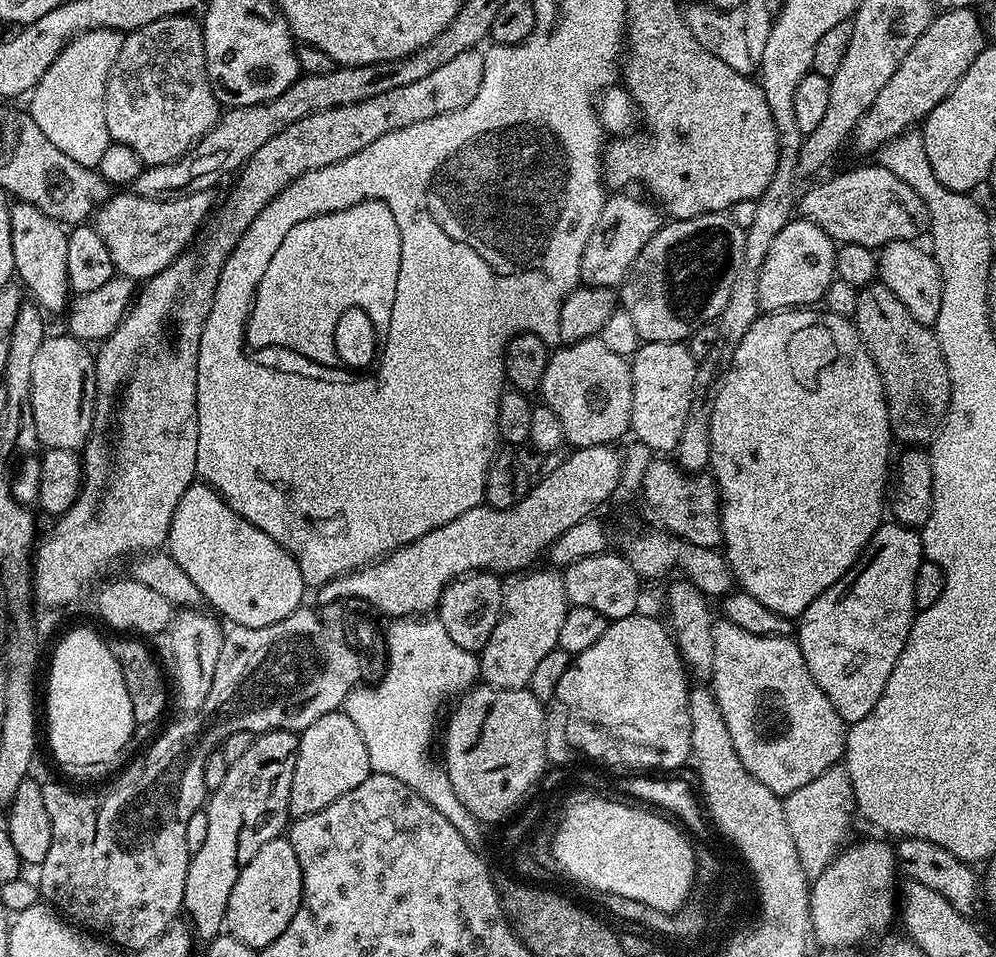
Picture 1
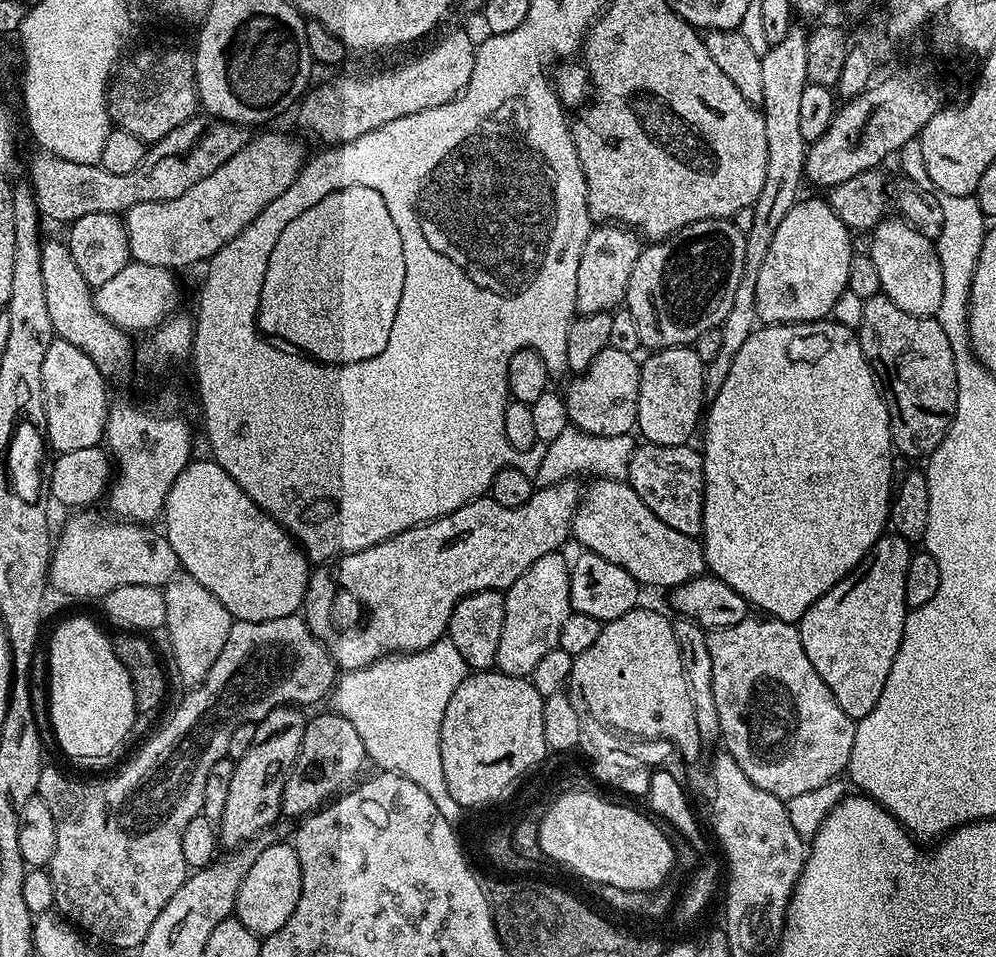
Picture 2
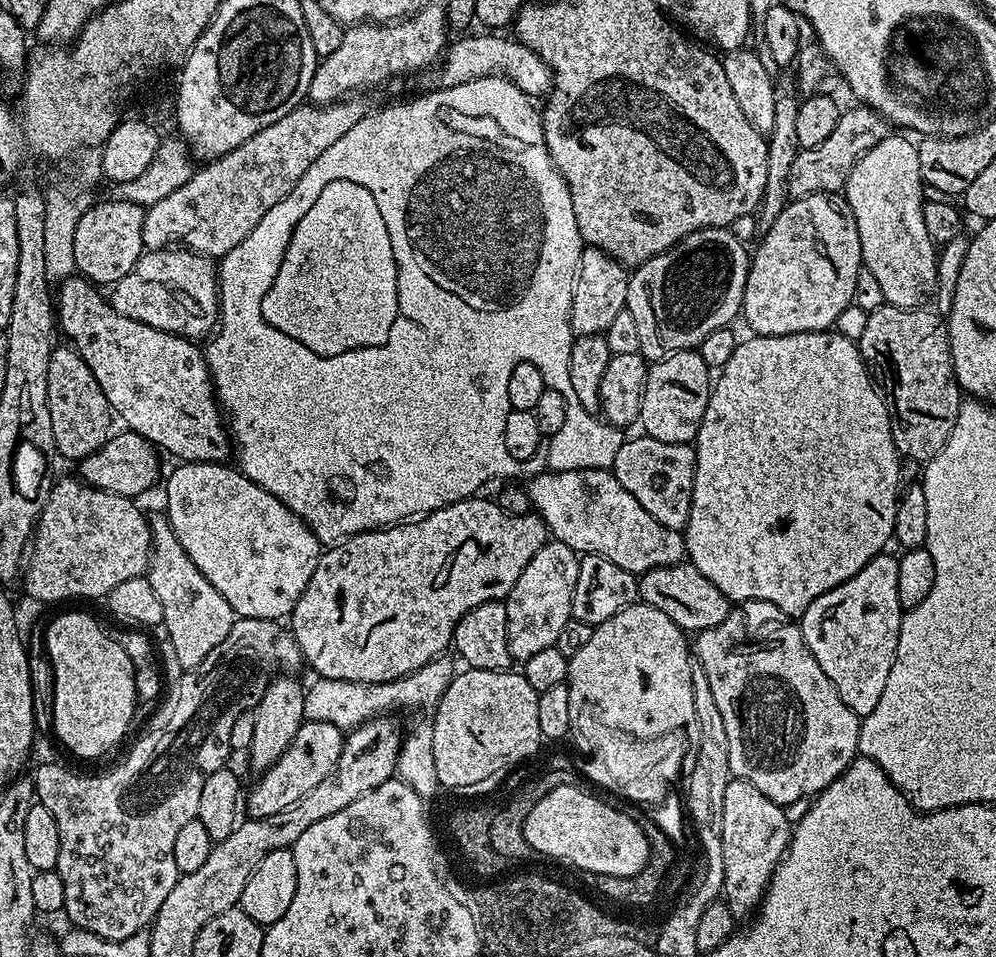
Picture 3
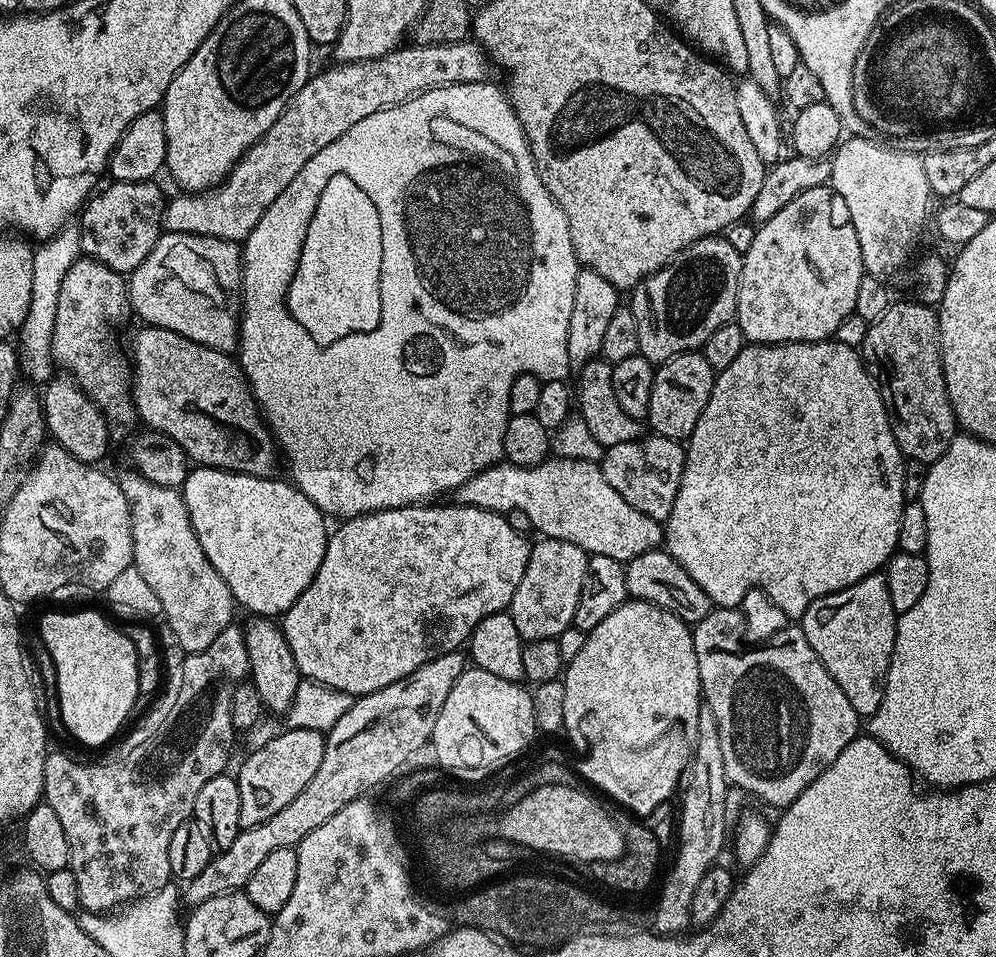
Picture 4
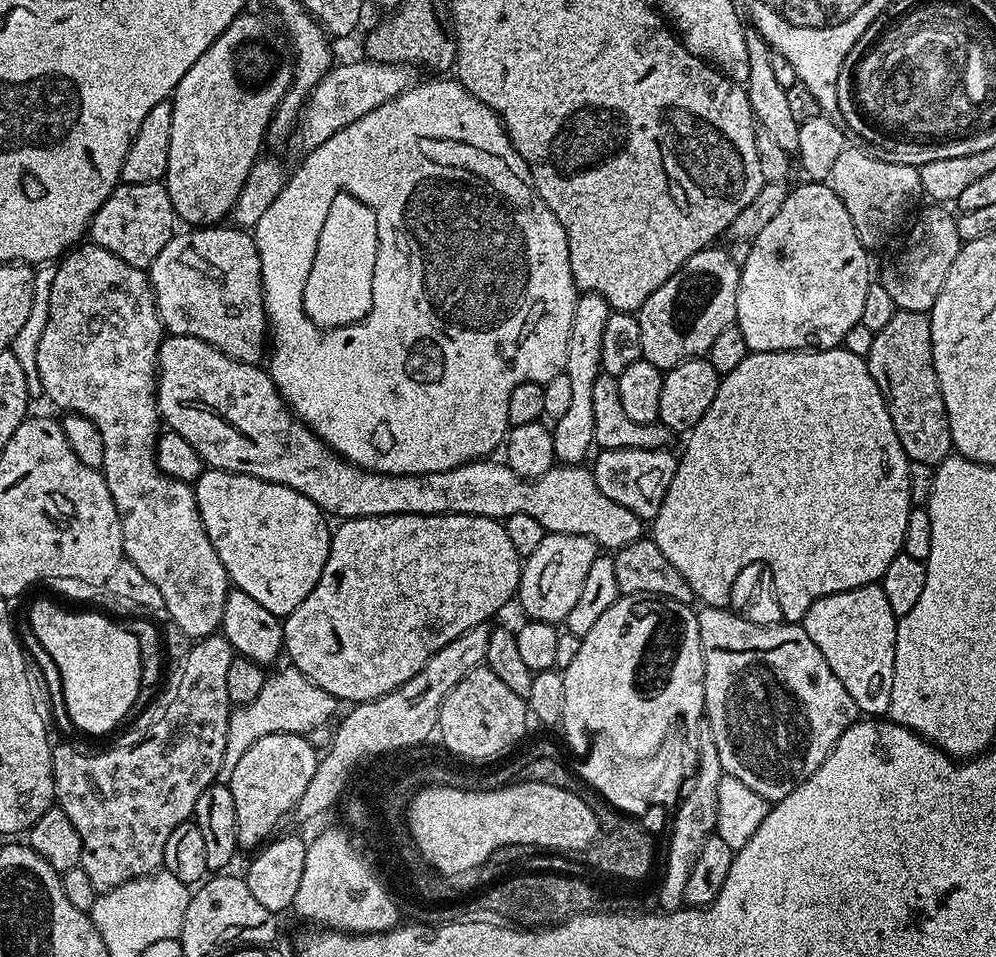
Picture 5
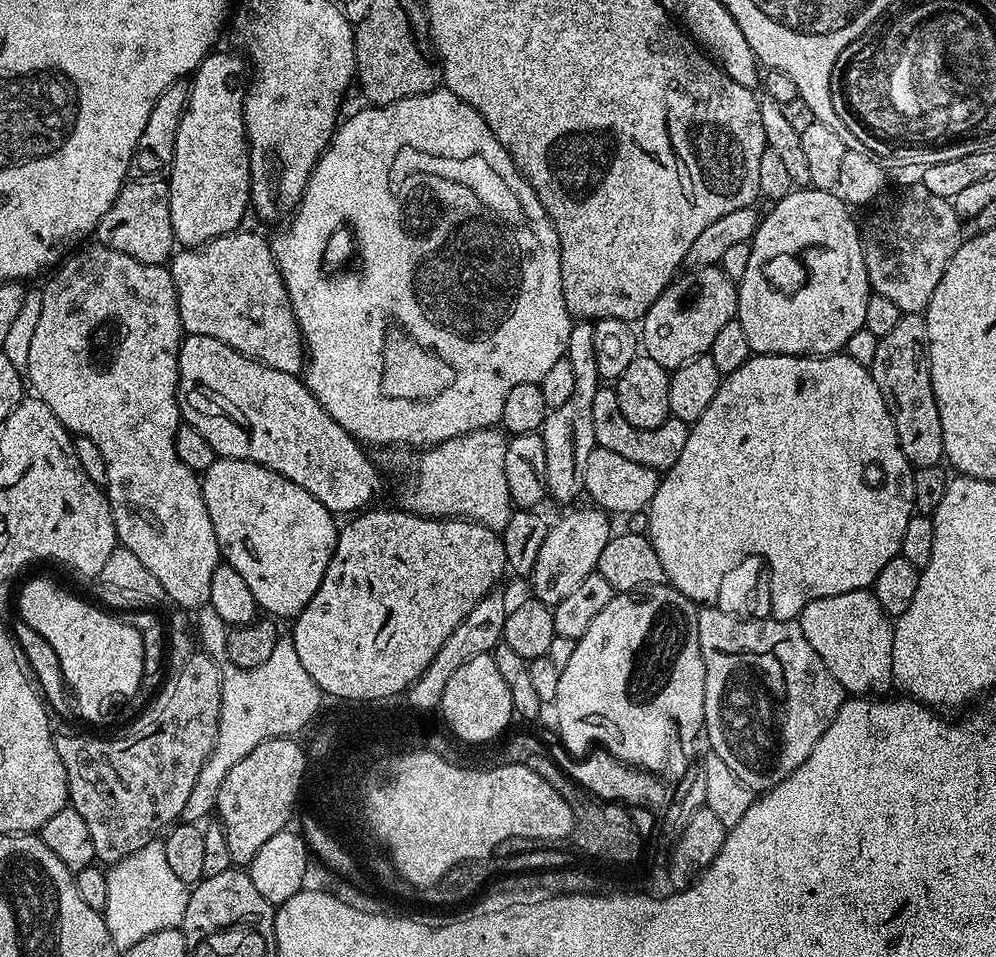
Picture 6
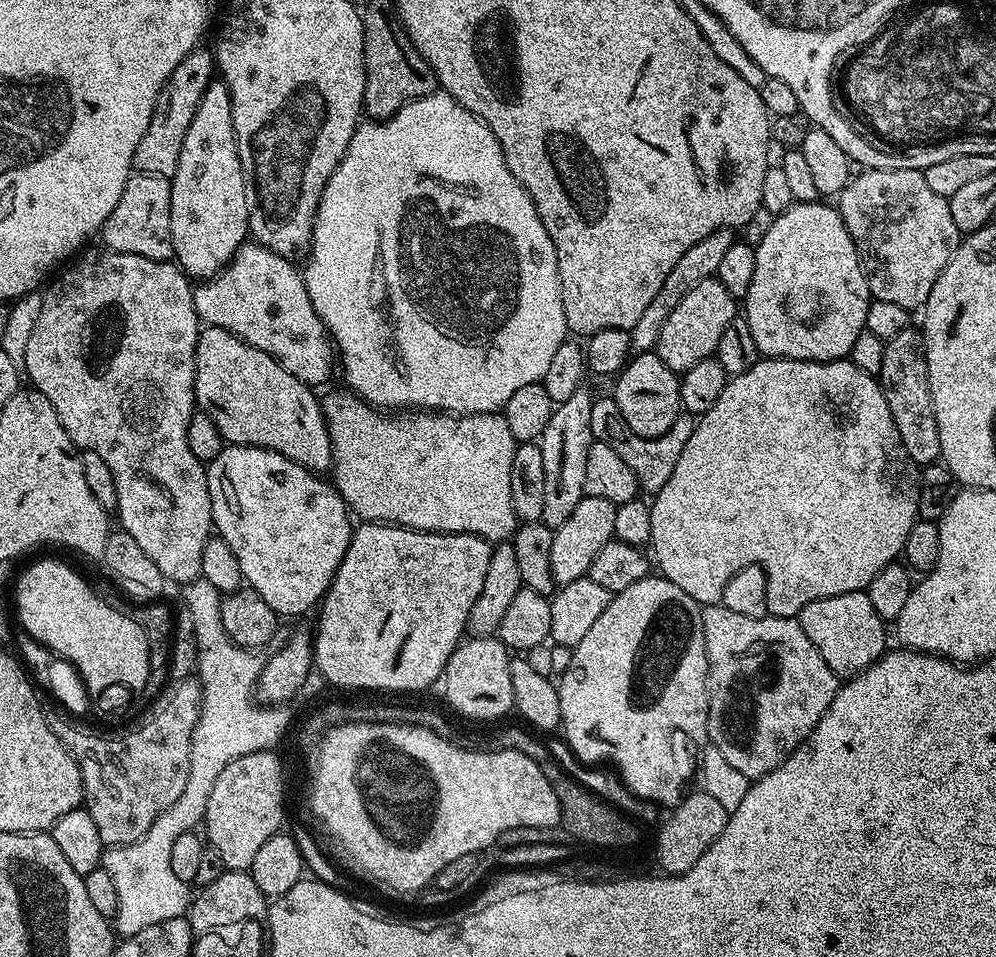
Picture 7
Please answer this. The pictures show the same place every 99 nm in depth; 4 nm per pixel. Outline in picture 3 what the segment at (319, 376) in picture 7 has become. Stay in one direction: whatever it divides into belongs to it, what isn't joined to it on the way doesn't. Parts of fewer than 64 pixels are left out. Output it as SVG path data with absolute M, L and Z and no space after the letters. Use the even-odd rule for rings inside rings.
M183 246L145 251L144 255L138 258L134 270L130 270L126 278L111 285L110 303L114 310L118 310L118 314L126 314L126 318L134 318L134 322L146 322L146 326L154 326L154 330L166 330L175 336L189 338L200 338L196 336L204 335L207 337L217 327L220 315L217 265L213 257L192 252Z

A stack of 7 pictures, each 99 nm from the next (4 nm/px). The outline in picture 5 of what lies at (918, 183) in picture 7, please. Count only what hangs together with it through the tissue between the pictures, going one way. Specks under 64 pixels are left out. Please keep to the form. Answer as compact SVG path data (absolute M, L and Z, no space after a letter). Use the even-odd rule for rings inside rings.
M928 206L916 216L900 253L881 270L878 282L886 286L890 298L894 298L897 309L905 312L931 313L934 302L938 302L938 294L942 294L942 286L946 282L946 274L950 274L950 266L954 266L954 258L958 258L962 241L958 238L956 216L948 213L944 206Z

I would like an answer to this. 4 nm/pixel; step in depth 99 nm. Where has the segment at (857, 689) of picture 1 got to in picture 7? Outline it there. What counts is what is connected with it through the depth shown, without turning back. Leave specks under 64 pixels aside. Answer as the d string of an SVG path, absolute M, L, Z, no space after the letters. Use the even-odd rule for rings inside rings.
M867 591L834 594L830 598L818 598L800 611L798 617L806 638L814 642L814 650L822 654L826 666L836 672L837 677L851 678L863 668L870 667L886 651L888 636L884 633L886 622L874 610Z

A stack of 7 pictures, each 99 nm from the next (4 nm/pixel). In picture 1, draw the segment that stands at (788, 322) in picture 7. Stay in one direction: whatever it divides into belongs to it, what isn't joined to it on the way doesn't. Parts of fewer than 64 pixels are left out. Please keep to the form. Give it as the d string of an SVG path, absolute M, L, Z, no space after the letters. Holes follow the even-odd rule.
M793 218L774 238L770 254L758 278L758 298L765 313L783 312L790 308L807 308L821 303L836 275L836 249L832 237L814 222Z

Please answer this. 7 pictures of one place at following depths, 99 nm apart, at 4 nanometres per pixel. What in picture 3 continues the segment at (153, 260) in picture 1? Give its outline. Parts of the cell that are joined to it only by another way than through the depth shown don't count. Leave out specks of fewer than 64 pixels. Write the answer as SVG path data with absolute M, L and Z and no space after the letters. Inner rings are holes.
M345 98L335 104L302 103L290 110L286 118L278 118L278 122L258 130L254 138L246 138L242 146L216 160L207 161L201 172L200 169L193 171L186 186L178 186L174 194L162 198L162 202L154 202L154 206L145 211L142 232L145 249L183 246L192 252L201 252L203 256L213 258L221 258L234 250L234 246L238 246L238 242L242 242L242 238L246 238L246 234L250 234L250 230L254 230L254 226L262 222L266 210L270 210L270 206L278 206L278 202L282 202L282 198L286 198L286 194L290 194L290 190L298 186L298 178L302 178L302 174L310 170L314 158L319 158L329 146L338 142L338 138L342 138L342 134L346 134L346 130L358 126L363 116L368 115L370 105L360 99L364 98Z

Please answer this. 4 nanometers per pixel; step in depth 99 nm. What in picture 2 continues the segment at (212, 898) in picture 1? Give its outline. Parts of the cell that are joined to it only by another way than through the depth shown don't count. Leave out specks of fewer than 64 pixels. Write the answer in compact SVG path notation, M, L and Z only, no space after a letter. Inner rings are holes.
M296 706L275 708L256 724L250 750L246 750L246 754L236 761L234 779L230 782L226 797L226 810L222 810L222 818L218 821L218 840L225 849L247 844L261 832L271 829L276 816L281 815L280 799L284 793L284 783L296 765L304 737L306 716L300 712L303 711Z

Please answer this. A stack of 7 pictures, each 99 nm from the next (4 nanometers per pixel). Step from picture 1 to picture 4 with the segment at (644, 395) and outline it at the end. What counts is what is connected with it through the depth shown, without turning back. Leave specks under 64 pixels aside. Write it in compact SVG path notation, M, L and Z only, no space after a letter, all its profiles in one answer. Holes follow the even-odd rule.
M703 351L683 352L664 361L656 368L654 386L650 390L647 427L657 436L687 441L694 426L698 426L698 418L702 418L702 410L706 410L706 402L710 402L713 379L712 367L706 362Z

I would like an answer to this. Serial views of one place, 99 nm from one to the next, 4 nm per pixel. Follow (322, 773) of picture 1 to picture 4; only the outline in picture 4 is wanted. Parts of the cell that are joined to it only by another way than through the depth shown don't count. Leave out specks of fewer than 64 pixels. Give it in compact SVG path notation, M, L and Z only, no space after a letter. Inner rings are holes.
M288 728L281 736L265 742L256 748L240 764L240 772L235 773L238 782L238 794L242 797L241 828L258 826L266 822L266 818L274 818L282 806L290 806L302 790L306 790L306 782L314 778L318 766L322 766L324 757L325 733L305 728Z

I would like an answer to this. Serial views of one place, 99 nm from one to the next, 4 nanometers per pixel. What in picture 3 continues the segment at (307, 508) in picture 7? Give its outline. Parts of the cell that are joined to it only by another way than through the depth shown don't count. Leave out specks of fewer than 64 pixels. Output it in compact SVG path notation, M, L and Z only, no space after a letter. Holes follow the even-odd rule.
M180 462L175 466L166 476L166 515L194 566L230 602L237 617L279 621L291 617L320 561L320 539L294 510L246 478L239 467L227 468L224 462Z

